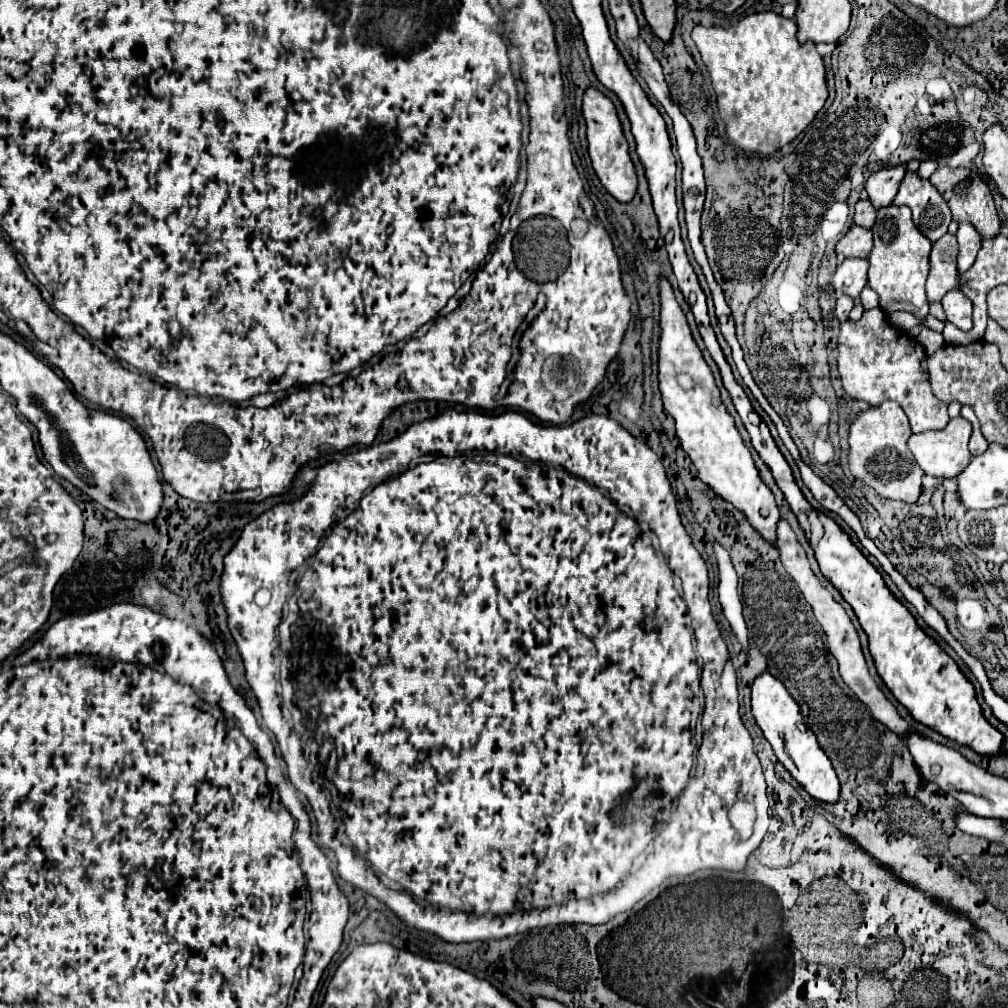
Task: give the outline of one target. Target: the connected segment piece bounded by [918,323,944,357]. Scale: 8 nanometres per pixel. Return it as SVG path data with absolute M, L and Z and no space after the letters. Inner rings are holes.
M920 323L920 337L918 337L918 343L924 347L926 355L934 355L934 351L938 351L942 345L944 345L944 337L942 333L936 333L932 329L928 329L926 325Z

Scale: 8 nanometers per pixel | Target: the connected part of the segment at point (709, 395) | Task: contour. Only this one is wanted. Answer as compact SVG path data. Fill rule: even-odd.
M660 279L660 339L658 339L658 387L662 393L664 409L676 421L676 435L682 449L698 469L698 477L714 489L716 495L730 501L740 509L750 525L770 543L776 541L776 523L780 511L776 507L772 491L762 483L758 469L746 449L740 433L734 427L734 419L726 411L720 391L714 383L712 371L706 365L698 345L692 339L686 317L676 301L674 289L668 279Z

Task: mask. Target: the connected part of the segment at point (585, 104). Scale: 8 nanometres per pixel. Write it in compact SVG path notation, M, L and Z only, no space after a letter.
M588 87L584 91L582 97L582 115L586 121L586 139L588 139L588 153L592 159L592 167L600 179L600 183L604 185L604 189L618 201L628 203L634 193L636 193L636 173L634 173L634 165L632 159L628 155L628 143L622 135L622 127L614 109L614 103L600 93L594 87Z

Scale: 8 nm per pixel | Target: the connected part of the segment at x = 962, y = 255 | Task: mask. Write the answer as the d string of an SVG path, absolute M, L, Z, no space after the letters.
M960 223L956 237L958 237L956 265L958 265L958 275L962 275L974 265L976 253L978 253L980 243L982 243L982 237L978 235L978 231L970 223Z

